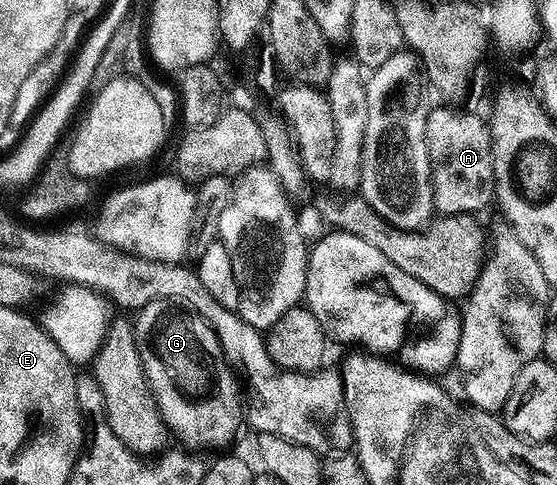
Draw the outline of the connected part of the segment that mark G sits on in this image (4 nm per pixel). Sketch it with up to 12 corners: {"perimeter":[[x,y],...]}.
{"perimeter":[[157,298],[134,335],[167,427],[226,446],[240,382],[191,310]]}

